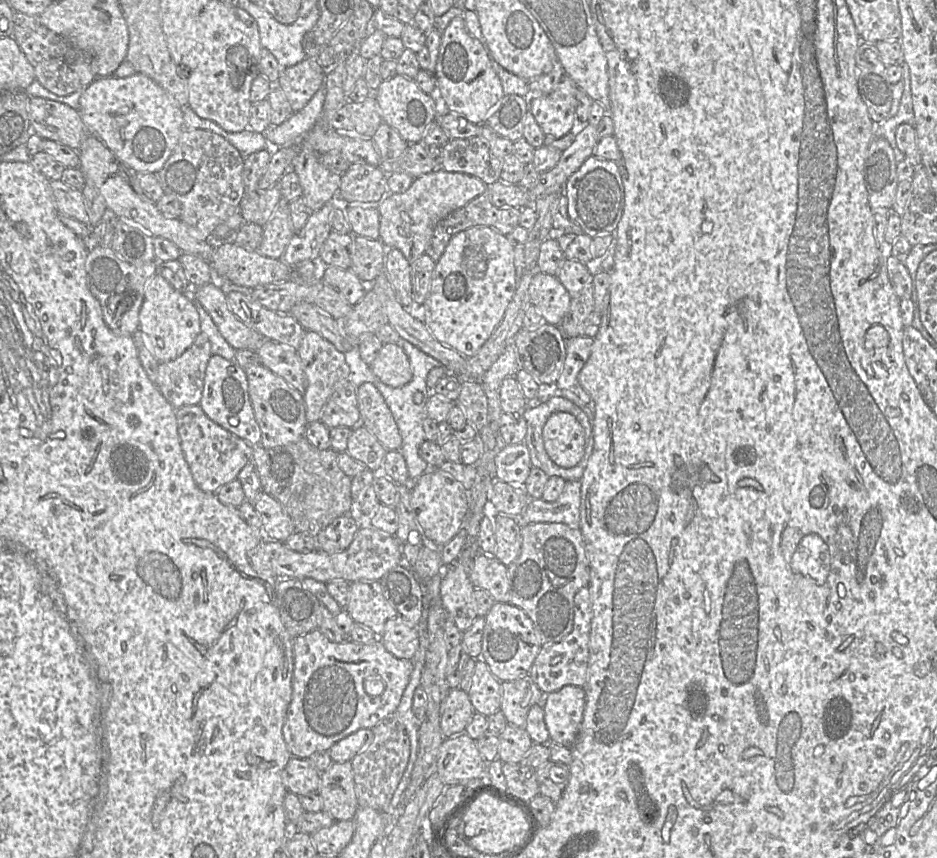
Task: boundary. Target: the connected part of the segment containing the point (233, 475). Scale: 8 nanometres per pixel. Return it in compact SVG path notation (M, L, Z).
M199 405L176 409L176 420L185 460L195 483L204 492L215 494L221 486L237 479L242 468L252 460L252 446L209 419Z

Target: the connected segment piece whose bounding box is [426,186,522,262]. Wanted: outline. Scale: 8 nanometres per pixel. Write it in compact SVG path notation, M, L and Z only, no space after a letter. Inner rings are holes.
M489 186L487 187L487 190L483 194L470 201L464 207L455 210L454 212L452 212L446 218L444 218L442 221L439 222L434 231L433 238L426 252L426 254L432 258L432 260L437 262L441 258L449 241L454 235L471 227L488 226L495 229L502 235L508 235L519 226L519 219L522 209L512 207L505 208L496 207L491 202L488 188Z

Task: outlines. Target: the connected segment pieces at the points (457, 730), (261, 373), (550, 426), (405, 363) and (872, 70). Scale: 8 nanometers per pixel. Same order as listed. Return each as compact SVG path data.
M450 689L441 706L440 727L444 738L464 733L475 713L466 691Z
M261 364L243 368L247 376L255 420L261 432L260 445L267 449L274 448L293 443L304 437L308 422L303 394Z
M557 412L543 427L544 448L549 458L559 467L572 468L584 457L585 430L575 416Z
M383 344L369 367L382 383L391 387L402 387L412 378L409 358L399 344Z
M861 42L856 54L856 83L858 94L866 105L868 114L874 123L881 123L894 116L899 109L903 91L903 75L899 83L891 84L886 79L886 66L881 61L875 43Z

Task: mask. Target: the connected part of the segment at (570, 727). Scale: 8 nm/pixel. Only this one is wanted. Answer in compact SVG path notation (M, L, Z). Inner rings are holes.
M566 685L545 695L542 705L551 743L572 748L578 736L586 706L584 687Z

